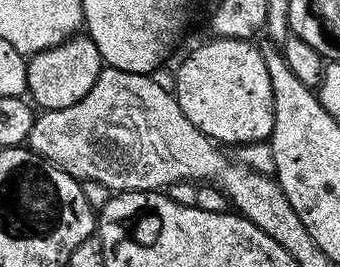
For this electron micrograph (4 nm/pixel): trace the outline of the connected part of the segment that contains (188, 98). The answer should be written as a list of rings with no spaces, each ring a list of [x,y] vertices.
[[[218,38],[197,46],[175,70],[175,97],[183,116],[199,128],[214,143],[230,142],[234,148],[249,145],[250,142],[264,142],[273,128],[273,90],[263,56],[252,41],[243,38]]]

